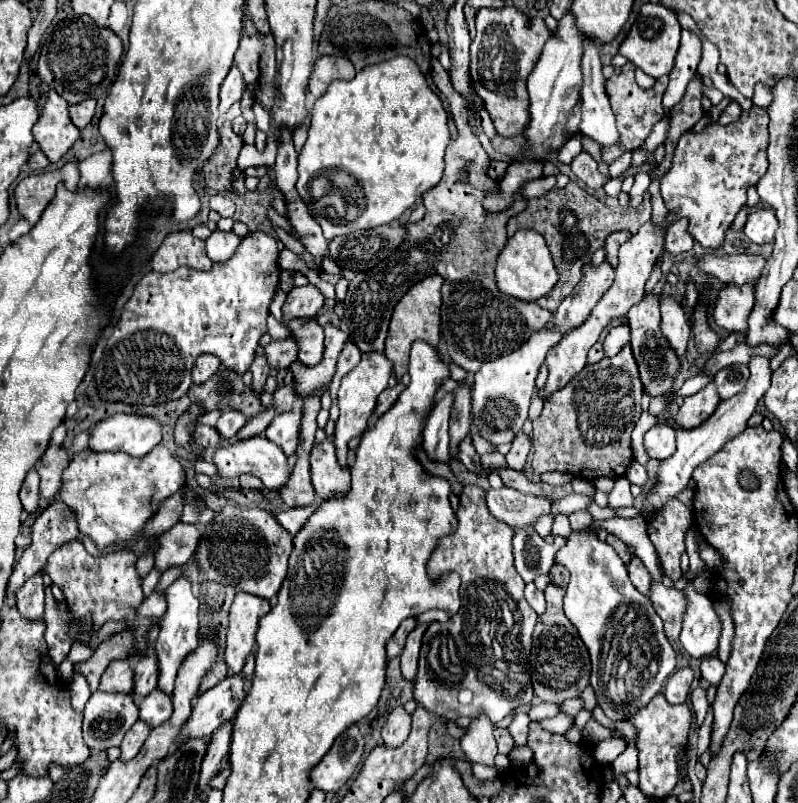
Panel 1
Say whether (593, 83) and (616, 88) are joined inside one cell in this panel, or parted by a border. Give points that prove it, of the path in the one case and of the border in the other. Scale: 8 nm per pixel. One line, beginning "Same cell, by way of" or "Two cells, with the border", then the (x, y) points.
Two cells, with the border (602, 147), (618, 147), (620, 144), (620, 132), (617, 128), (616, 116), (611, 108), (609, 95), (605, 88), (606, 81)

